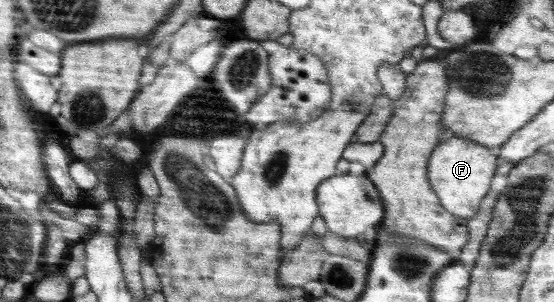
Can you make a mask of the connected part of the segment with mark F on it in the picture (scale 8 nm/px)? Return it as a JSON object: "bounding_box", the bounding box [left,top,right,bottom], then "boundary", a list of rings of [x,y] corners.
{"bounding_box":[426,136,498,220],"boundary":[[[447,136],[433,149],[426,175],[440,205],[452,215],[467,220],[478,213],[482,199],[490,190],[497,165],[498,156],[492,154],[490,148],[466,138]]]}

